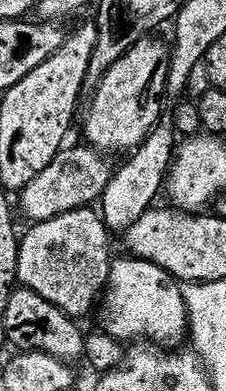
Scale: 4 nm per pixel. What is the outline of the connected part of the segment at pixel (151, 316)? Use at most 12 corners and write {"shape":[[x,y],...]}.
{"shape":[[148,260],[110,265],[98,309],[120,342],[189,332],[183,288]]}

